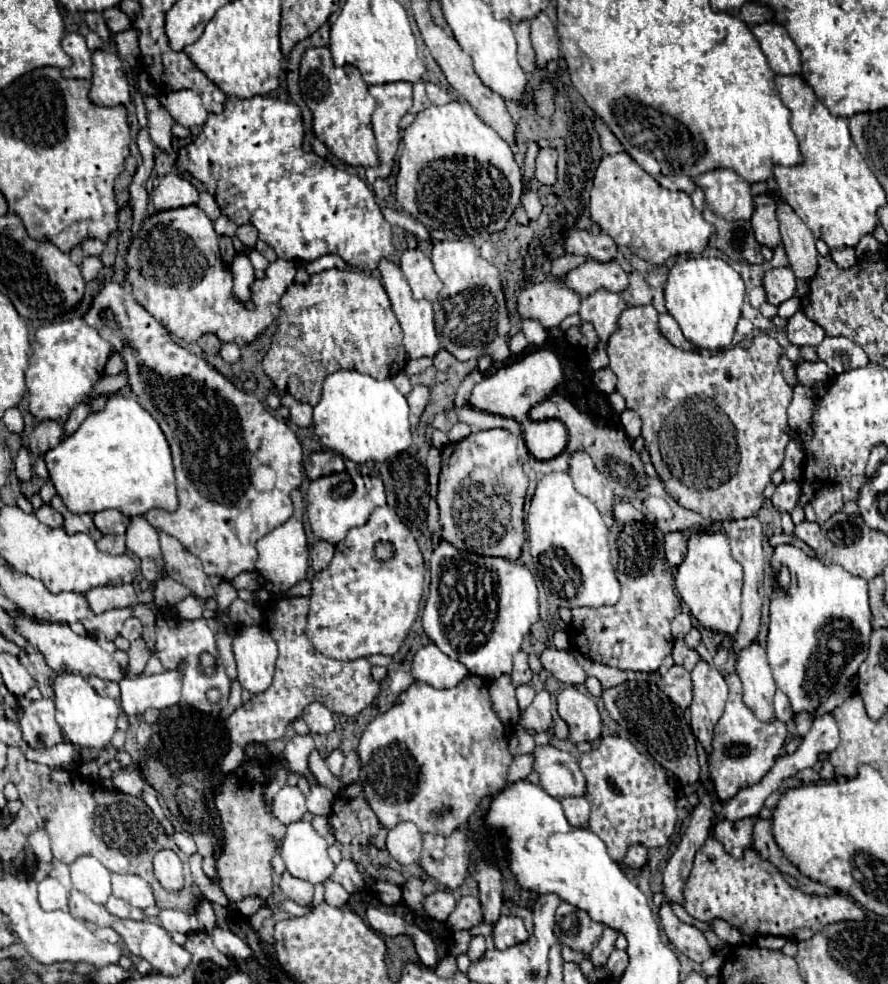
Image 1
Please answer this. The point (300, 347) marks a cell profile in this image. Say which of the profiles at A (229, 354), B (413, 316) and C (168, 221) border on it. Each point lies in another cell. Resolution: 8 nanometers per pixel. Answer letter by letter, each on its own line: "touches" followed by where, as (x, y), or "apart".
A: apart
B: touches (394, 315)
C: touches (279, 301)

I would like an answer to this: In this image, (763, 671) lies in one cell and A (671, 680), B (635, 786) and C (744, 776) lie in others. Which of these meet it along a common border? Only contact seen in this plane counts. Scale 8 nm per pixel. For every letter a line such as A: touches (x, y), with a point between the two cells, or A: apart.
A: apart
B: apart
C: touches (746, 704)

